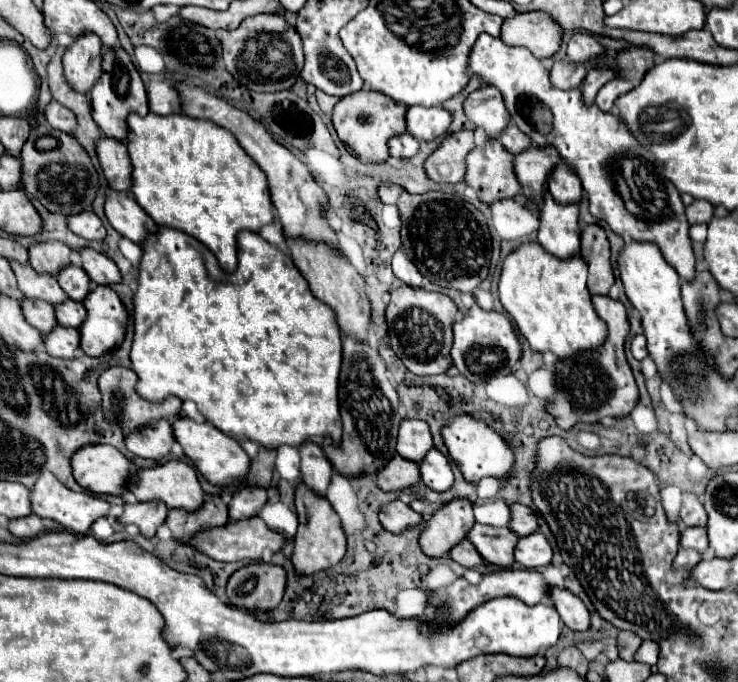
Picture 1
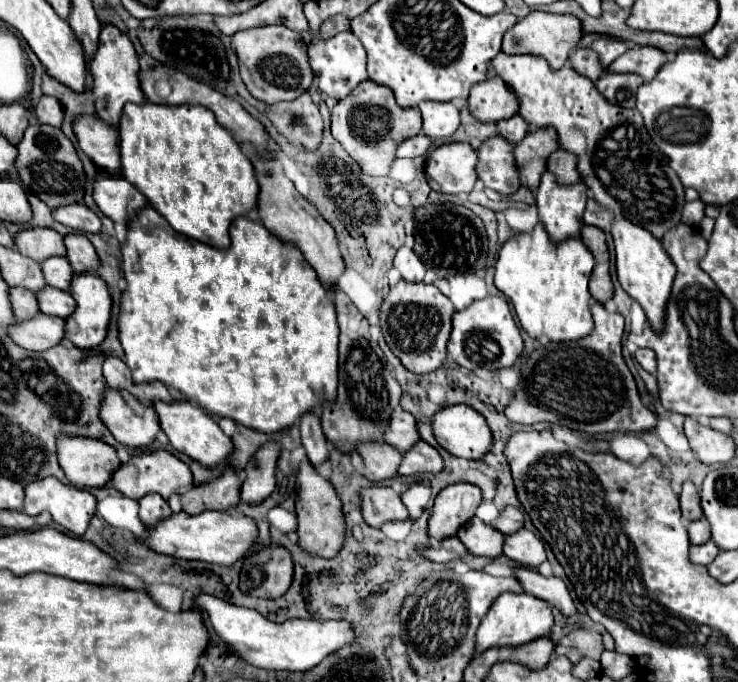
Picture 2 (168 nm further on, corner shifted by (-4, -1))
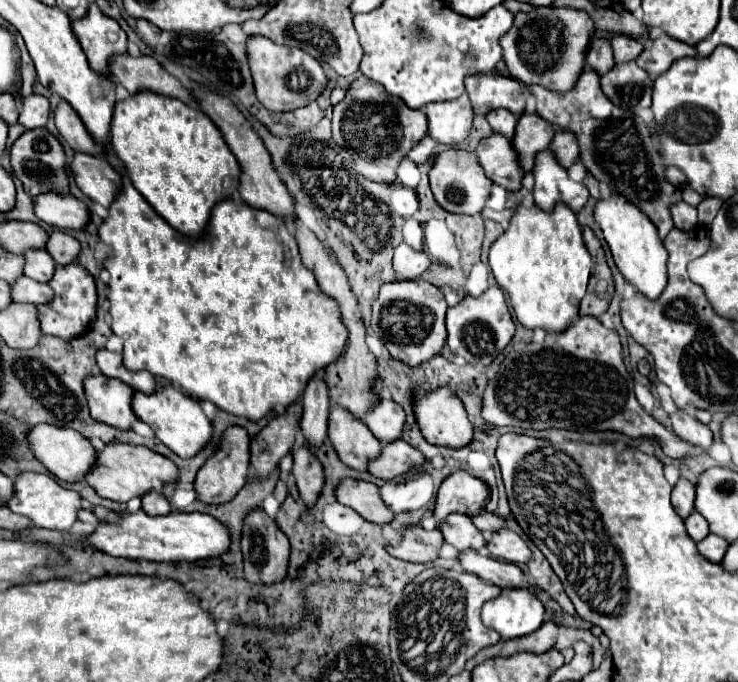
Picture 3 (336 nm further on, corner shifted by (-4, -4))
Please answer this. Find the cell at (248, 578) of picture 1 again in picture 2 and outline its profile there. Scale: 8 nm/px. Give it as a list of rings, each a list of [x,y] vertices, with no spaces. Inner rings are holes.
[[[269,545],[243,559],[241,591],[253,597],[277,599],[293,579],[293,559],[285,547]]]

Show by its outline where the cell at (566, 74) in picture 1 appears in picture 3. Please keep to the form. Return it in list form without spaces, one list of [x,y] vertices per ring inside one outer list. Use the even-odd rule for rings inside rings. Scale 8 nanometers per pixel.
[[[593,40],[587,50],[587,66],[595,70],[599,76],[609,72],[609,62],[613,68],[613,50],[609,46],[609,40]]]

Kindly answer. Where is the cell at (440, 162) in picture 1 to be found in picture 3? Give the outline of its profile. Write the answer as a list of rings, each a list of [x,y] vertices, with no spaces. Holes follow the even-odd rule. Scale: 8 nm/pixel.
[[[445,150],[441,154],[435,156],[433,168],[429,172],[429,182],[431,182],[431,190],[435,200],[449,212],[457,212],[457,214],[477,214],[483,210],[485,200],[491,192],[491,184],[489,178],[485,176],[485,172],[481,170],[481,164],[477,162],[477,156],[473,152],[467,150]]]

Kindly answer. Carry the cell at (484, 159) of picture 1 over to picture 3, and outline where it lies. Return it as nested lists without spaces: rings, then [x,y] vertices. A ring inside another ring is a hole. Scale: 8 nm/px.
[[[493,134],[479,142],[475,154],[491,182],[505,188],[507,192],[521,190],[523,170],[509,140],[501,138],[501,134]]]

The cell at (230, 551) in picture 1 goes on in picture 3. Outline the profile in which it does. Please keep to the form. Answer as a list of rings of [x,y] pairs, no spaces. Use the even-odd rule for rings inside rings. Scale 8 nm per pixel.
[[[143,510],[125,514],[121,522],[99,522],[97,530],[89,536],[89,542],[111,556],[123,556],[131,560],[153,560],[153,562],[197,562],[203,558],[217,558],[229,552],[231,534],[229,528],[217,518],[201,512],[193,514],[167,514],[147,516]]]

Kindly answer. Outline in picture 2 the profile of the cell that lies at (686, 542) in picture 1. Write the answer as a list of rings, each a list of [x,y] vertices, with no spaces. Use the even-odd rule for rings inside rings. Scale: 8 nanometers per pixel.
[[[699,519],[699,521],[693,521],[687,525],[689,529],[689,539],[693,545],[701,545],[705,541],[711,539],[711,531],[709,531],[709,523],[707,519]]]

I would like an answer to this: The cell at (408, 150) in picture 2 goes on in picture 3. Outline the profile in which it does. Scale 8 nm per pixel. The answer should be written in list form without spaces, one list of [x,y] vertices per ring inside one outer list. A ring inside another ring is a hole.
[[[425,136],[421,142],[417,142],[417,146],[413,150],[409,150],[407,158],[411,158],[415,164],[423,164],[433,156],[433,152],[435,152],[435,140]]]

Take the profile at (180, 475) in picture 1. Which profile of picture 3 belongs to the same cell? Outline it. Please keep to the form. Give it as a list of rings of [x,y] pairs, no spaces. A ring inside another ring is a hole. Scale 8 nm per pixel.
[[[115,442],[105,446],[105,450],[97,452],[97,464],[87,474],[87,484],[101,496],[115,502],[129,502],[133,496],[143,496],[151,490],[159,490],[165,484],[177,482],[179,468],[165,456],[135,444]]]

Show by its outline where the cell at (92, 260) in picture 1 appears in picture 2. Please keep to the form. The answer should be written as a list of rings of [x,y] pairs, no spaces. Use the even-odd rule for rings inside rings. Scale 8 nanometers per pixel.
[[[79,233],[65,235],[65,249],[67,249],[67,261],[71,263],[75,273],[95,273],[99,267],[99,257],[95,253],[93,243]]]

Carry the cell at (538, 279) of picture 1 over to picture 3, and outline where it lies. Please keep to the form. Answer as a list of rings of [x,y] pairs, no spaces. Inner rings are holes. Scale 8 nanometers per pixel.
[[[565,204],[557,206],[551,214],[535,206],[519,206],[509,230],[493,242],[489,264],[499,288],[507,292],[515,316],[525,328],[565,332],[571,320],[579,316],[579,302],[589,282],[591,256],[585,248],[577,218]]]

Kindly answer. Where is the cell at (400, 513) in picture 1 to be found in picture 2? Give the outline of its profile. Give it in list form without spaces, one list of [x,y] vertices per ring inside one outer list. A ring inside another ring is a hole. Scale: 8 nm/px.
[[[367,487],[361,489],[361,515],[371,527],[381,527],[385,521],[403,521],[409,517],[401,497],[391,487]]]

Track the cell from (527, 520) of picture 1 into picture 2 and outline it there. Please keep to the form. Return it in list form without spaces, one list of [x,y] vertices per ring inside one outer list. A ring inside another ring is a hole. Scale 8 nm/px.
[[[505,507],[505,509],[501,511],[501,515],[499,515],[491,525],[493,525],[497,531],[505,533],[505,535],[515,533],[515,531],[519,531],[519,529],[523,527],[523,513],[521,513],[519,509],[515,509],[515,507]]]

